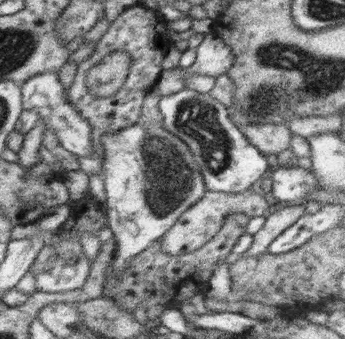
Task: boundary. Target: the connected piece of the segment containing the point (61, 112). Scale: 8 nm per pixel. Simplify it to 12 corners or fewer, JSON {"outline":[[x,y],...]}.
{"outline":[[57,72],[21,86],[24,110],[33,109],[60,145],[91,156],[90,124],[65,98]]}

